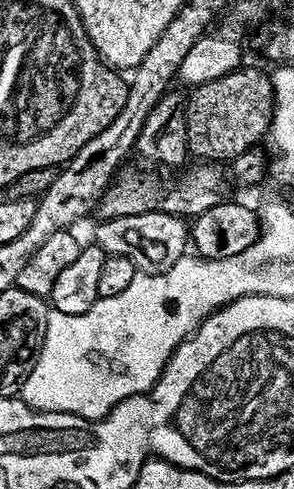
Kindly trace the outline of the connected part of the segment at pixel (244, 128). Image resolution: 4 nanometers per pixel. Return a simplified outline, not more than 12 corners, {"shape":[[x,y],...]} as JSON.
{"shape":[[234,69],[187,95],[193,159],[234,159],[269,133],[272,79]]}

